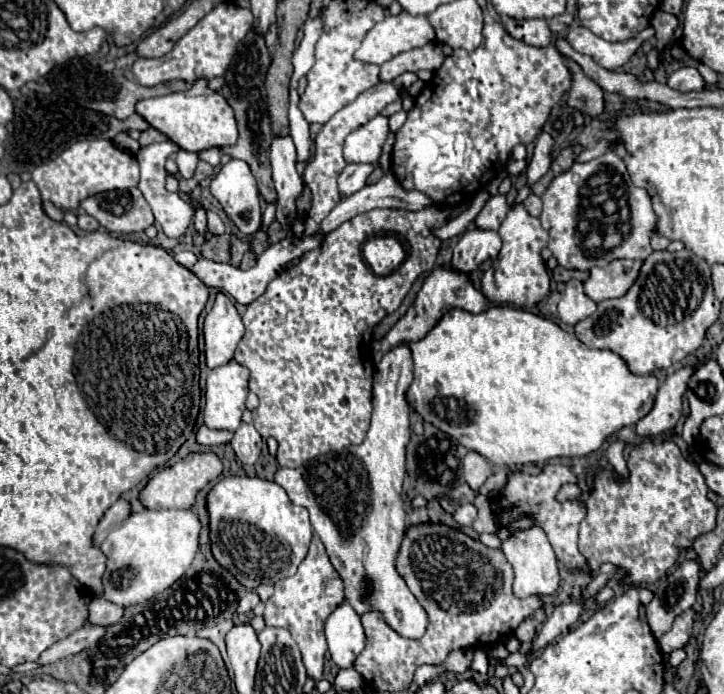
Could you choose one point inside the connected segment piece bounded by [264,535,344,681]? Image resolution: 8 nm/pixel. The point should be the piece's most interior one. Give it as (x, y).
(300, 604)

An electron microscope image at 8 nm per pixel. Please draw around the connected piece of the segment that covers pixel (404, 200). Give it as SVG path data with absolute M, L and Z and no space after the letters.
M386 173L378 183L374 185L366 185L360 191L356 191L354 195L350 195L348 199L340 201L330 215L322 221L320 225L320 233L328 233L332 229L336 229L340 223L352 219L354 215L366 213L370 209L376 207L396 207L396 209L406 209L406 211L422 211L432 207L434 201L416 191L416 189L404 189L392 173Z

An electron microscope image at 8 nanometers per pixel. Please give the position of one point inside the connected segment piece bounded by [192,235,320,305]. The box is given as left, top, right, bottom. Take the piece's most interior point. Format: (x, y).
(245, 286)

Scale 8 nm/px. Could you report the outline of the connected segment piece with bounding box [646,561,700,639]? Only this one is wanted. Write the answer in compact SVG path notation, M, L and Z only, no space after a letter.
M684 561L678 565L664 583L654 591L652 601L646 607L648 625L656 639L660 639L674 623L674 619L690 609L696 601L700 581L700 565L696 561Z

